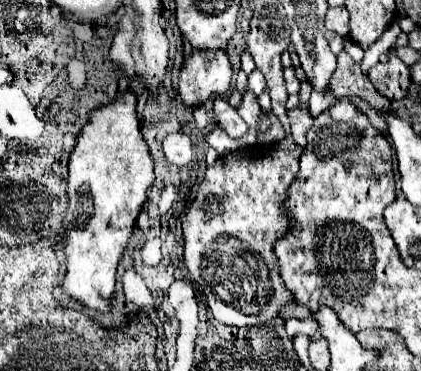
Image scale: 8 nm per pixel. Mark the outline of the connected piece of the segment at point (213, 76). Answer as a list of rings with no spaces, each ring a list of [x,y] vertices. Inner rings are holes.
[[[195,51],[179,75],[179,95],[187,107],[199,107],[209,99],[227,97],[231,91],[231,63],[225,51],[207,57]]]

